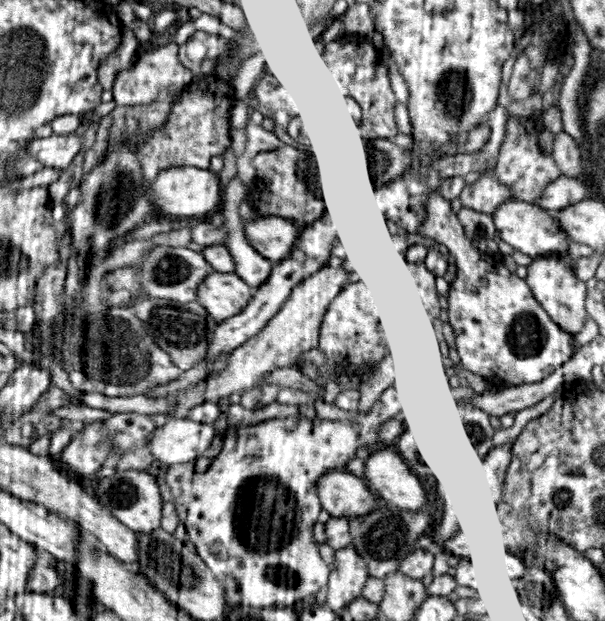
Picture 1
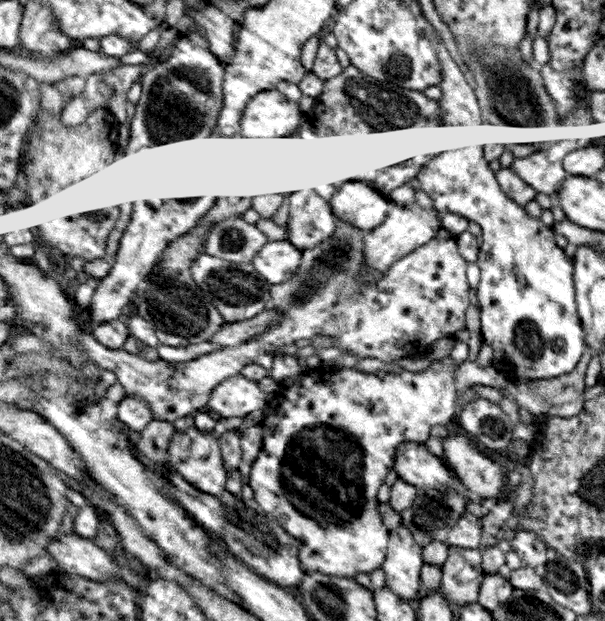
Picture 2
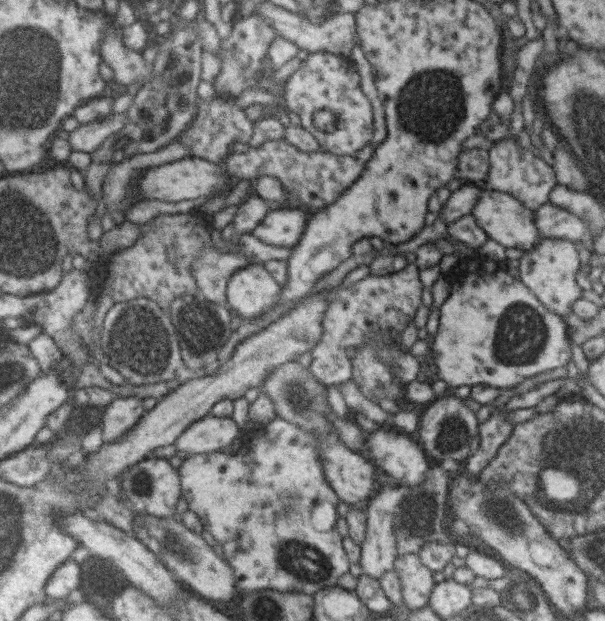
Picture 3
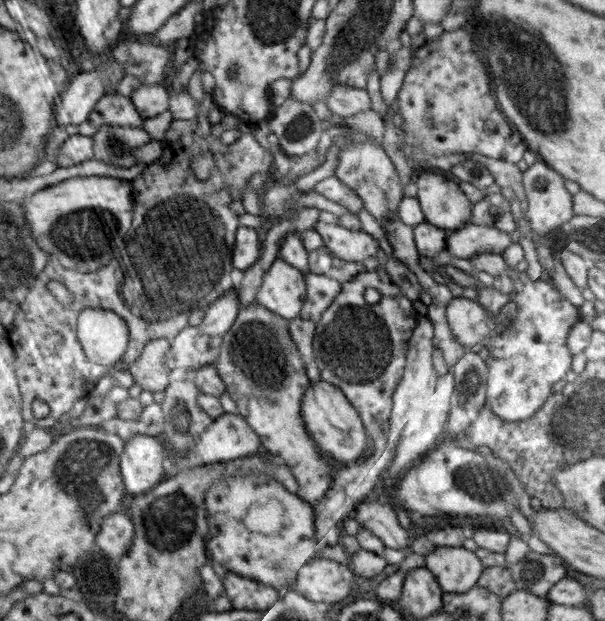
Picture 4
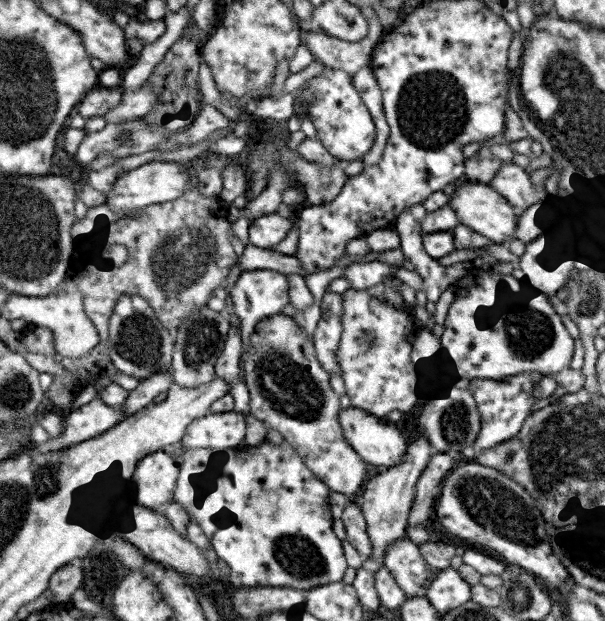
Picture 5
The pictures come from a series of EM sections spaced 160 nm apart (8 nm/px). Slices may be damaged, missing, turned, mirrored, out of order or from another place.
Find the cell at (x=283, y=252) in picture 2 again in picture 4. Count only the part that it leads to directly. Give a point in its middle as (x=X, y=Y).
(x=282, y=290)

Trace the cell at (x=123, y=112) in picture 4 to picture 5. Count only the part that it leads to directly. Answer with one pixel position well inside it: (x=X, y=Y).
(x=99, y=102)

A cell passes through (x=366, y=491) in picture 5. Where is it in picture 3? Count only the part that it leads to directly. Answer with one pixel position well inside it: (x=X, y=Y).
(x=377, y=553)

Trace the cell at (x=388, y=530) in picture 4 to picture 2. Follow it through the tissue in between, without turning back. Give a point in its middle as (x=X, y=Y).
(x=462, y=572)

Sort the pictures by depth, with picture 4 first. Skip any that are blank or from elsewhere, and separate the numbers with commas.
4, 5, 3, 1, 2

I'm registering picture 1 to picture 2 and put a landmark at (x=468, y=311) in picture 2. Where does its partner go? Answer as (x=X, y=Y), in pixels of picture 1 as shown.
(x=441, y=331)

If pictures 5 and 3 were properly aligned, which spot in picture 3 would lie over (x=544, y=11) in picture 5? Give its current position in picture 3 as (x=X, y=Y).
(x=544, y=11)

